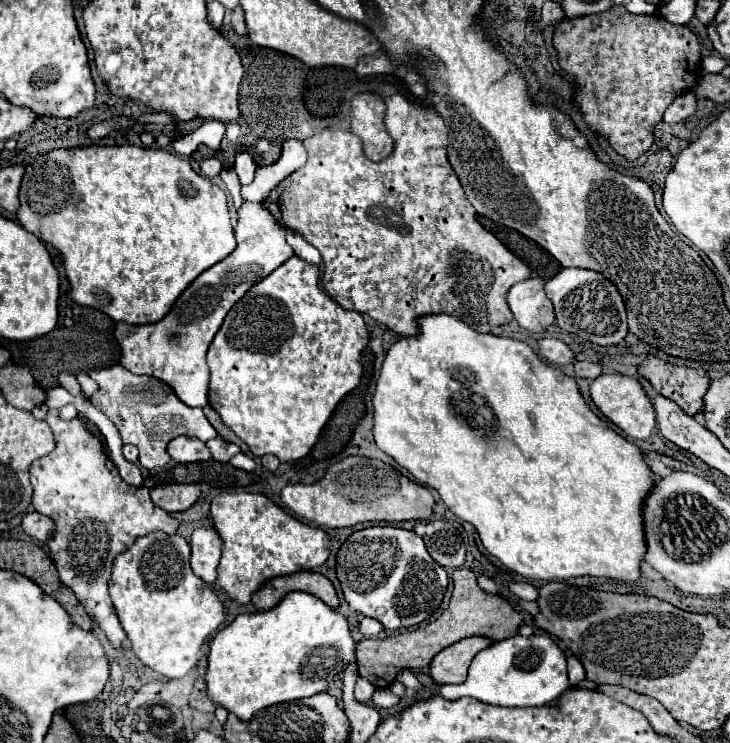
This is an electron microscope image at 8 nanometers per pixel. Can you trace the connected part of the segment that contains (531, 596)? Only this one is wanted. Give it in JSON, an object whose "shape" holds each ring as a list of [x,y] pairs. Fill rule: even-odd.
{"shape":[[[510,582],[508,588],[512,594],[516,594],[522,600],[536,600],[538,598],[538,590],[528,582]]]}

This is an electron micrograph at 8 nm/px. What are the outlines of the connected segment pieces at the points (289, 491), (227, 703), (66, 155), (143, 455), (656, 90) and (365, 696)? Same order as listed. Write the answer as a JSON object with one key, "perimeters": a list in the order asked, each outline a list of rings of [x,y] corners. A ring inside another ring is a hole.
{"perimeters":[[[[348,456],[334,462],[326,476],[314,484],[286,486],[280,496],[296,516],[324,528],[342,528],[364,522],[428,520],[434,506],[434,496],[426,486],[412,482],[396,468],[380,460],[358,456]]],[[[290,592],[290,596],[286,596],[286,600],[278,604],[278,608],[266,612],[242,614],[210,640],[206,692],[210,700],[214,700],[218,706],[236,714],[240,720],[250,720],[252,714],[268,706],[314,696],[326,690],[328,682],[340,670],[344,670],[346,664],[356,660],[354,652],[356,642],[352,640],[348,620],[342,614],[322,604],[322,600],[318,600],[316,596]]],[[[103,145],[103,146],[76,146],[76,148],[54,148],[46,154],[36,156],[26,164],[26,172],[22,178],[20,188],[20,208],[18,208],[18,222],[36,238],[50,244],[54,250],[60,252],[62,264],[66,270],[66,278],[70,282],[70,296],[76,304],[96,308],[104,314],[108,314],[114,322],[128,322],[128,324],[150,324],[162,320],[176,298],[188,288],[188,284],[194,282],[196,276],[200,276],[204,270],[214,266],[216,262],[224,260],[234,248],[236,238],[228,216],[226,206],[226,192],[218,186],[214,186],[210,180],[196,174],[186,160],[180,160],[178,156],[166,152],[166,150],[154,150],[154,148],[140,148],[135,145]]],[[[114,364],[106,370],[90,372],[90,378],[94,378],[100,386],[98,392],[90,398],[90,402],[94,406],[98,406],[118,426],[124,444],[138,446],[140,464],[146,470],[152,470],[156,466],[164,466],[164,464],[170,462],[166,446],[176,436],[197,437],[204,442],[218,436],[218,432],[212,428],[212,424],[206,420],[202,408],[186,406],[174,394],[174,390],[158,378],[130,374],[120,364]]],[[[614,6],[614,8],[610,8],[610,10],[602,12],[602,14],[592,14],[592,16],[584,16],[584,18],[574,18],[574,20],[566,18],[566,20],[556,28],[556,32],[554,32],[554,48],[556,48],[556,52],[558,52],[558,62],[560,62],[560,66],[562,66],[568,74],[572,74],[572,76],[576,78],[576,82],[580,82],[580,86],[578,86],[578,90],[576,90],[576,106],[580,108],[584,120],[590,124],[592,130],[596,130],[598,134],[604,134],[604,136],[608,138],[608,142],[612,144],[612,148],[616,148],[616,152],[622,154],[622,156],[628,158],[628,160],[638,158],[640,154],[644,154],[644,152],[650,148],[650,144],[652,144],[652,140],[654,140],[654,124],[662,120],[662,114],[664,114],[664,110],[668,108],[670,100],[674,100],[676,94],[680,96],[682,92],[692,90],[694,84],[698,82],[696,78],[702,76],[700,42],[698,42],[698,38],[690,32],[688,26],[670,24],[670,22],[666,22],[662,16],[638,16],[638,14],[628,12],[624,6]]],[[[358,678],[358,682],[356,682],[356,690],[354,690],[356,700],[362,702],[362,704],[368,704],[370,698],[372,698],[372,694],[374,694],[374,686],[372,686],[368,680]]]]}

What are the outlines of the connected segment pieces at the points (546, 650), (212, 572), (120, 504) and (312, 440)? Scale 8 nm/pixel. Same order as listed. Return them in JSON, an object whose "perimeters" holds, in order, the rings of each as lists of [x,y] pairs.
{"perimeters":[[[[516,634],[506,640],[492,642],[490,648],[484,648],[474,656],[468,668],[468,678],[462,684],[442,684],[432,692],[430,688],[422,686],[410,670],[402,670],[398,680],[406,688],[416,690],[422,700],[428,700],[432,696],[444,696],[448,700],[472,696],[480,702],[496,706],[542,706],[556,700],[570,686],[564,652],[550,636],[542,634],[532,634],[528,638]]],[[[198,528],[192,532],[192,540],[190,540],[190,564],[194,568],[194,572],[198,572],[198,576],[206,582],[206,584],[214,584],[218,574],[218,562],[220,562],[220,550],[222,550],[222,538],[218,536],[218,532],[214,528]]],[[[50,410],[46,422],[54,434],[56,448],[30,466],[30,482],[34,488],[32,506],[36,512],[58,522],[58,532],[54,532],[48,548],[60,580],[74,590],[90,618],[106,632],[112,646],[120,648],[126,632],[108,596],[112,560],[138,536],[144,536],[144,532],[164,530],[166,534],[174,534],[178,530],[178,520],[150,500],[150,490],[146,486],[136,488],[120,478],[118,468],[104,454],[102,442],[92,436],[78,418],[66,422],[58,418],[58,410]]],[[[292,256],[290,260],[286,260],[280,268],[276,268],[270,276],[266,276],[264,280],[260,280],[258,284],[254,284],[234,306],[232,310],[226,314],[220,330],[216,332],[210,348],[208,348],[208,366],[210,366],[210,406],[220,414],[220,418],[224,420],[224,424],[238,434],[240,440],[244,440],[254,456],[264,456],[264,454],[274,454],[278,456],[280,462],[292,462],[292,460],[300,460],[304,458],[312,446],[318,442],[324,426],[328,424],[332,412],[336,410],[336,406],[342,402],[342,398],[346,394],[350,394],[354,388],[360,386],[364,368],[362,368],[362,350],[368,344],[368,326],[364,322],[364,316],[360,312],[348,312],[344,308],[340,308],[334,300],[330,300],[330,296],[326,292],[320,290],[318,286],[320,280],[320,270],[316,264],[308,264],[298,256]]]]}

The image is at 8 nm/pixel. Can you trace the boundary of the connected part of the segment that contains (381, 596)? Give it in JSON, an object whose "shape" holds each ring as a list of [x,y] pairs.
{"shape":[[[370,526],[352,532],[336,556],[336,574],[352,610],[376,618],[388,630],[424,622],[440,606],[448,586],[448,574],[434,564],[424,540],[414,530],[394,526]]]}

